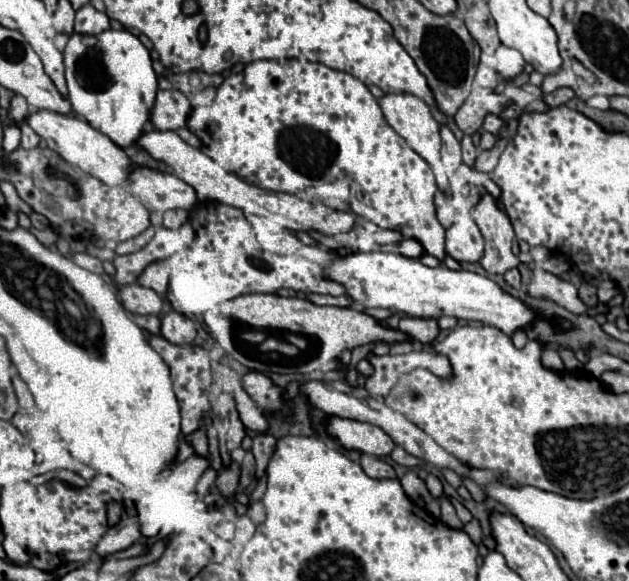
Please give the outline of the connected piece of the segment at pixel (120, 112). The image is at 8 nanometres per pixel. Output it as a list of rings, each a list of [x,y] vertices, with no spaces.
[[[105,30],[97,36],[73,32],[63,50],[63,58],[73,112],[109,136],[119,148],[127,150],[137,146],[141,132],[145,132],[149,124],[159,90],[149,50],[141,40],[127,30]]]

